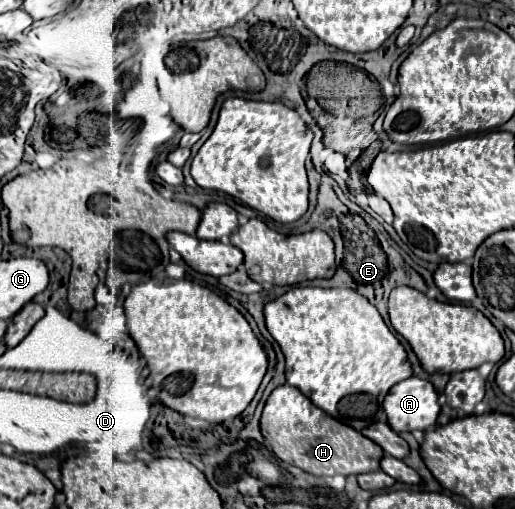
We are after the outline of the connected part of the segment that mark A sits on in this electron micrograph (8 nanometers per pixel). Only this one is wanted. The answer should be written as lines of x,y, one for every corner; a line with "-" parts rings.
410,376
392,386
382,402
382,408
394,432
426,430
428,426
436,424
440,412
434,386
418,376

